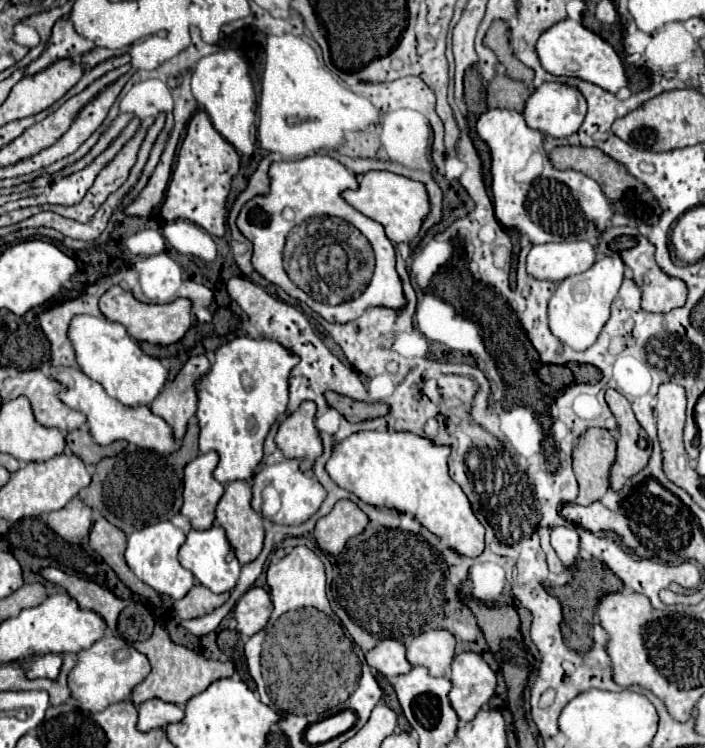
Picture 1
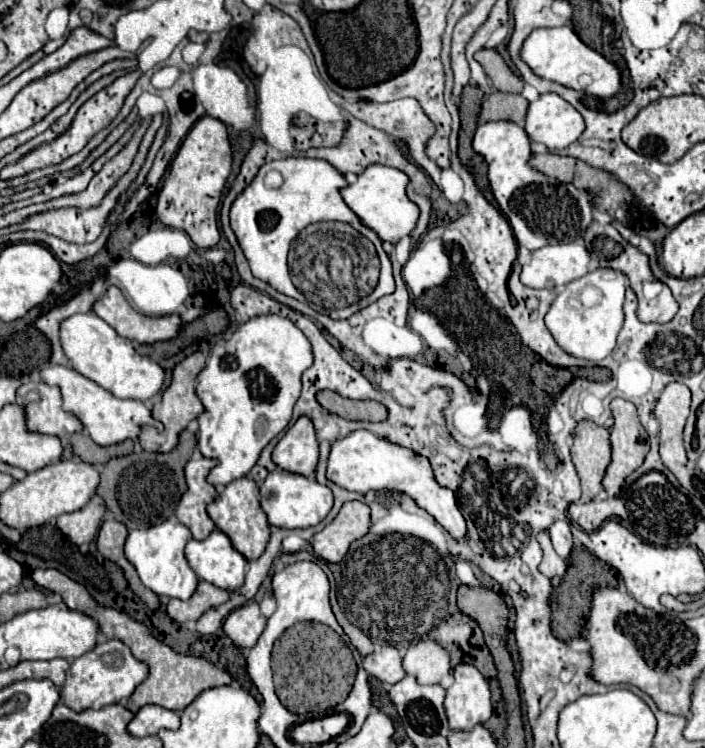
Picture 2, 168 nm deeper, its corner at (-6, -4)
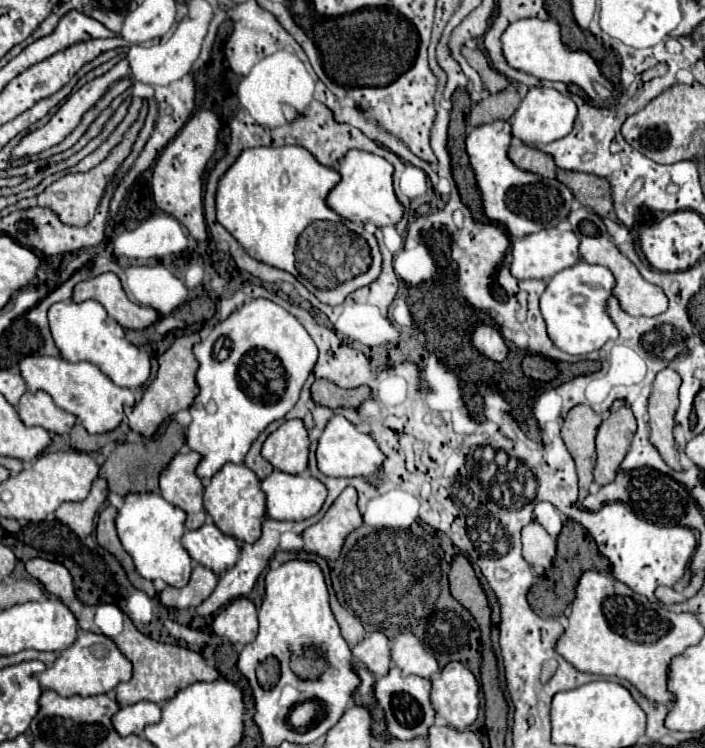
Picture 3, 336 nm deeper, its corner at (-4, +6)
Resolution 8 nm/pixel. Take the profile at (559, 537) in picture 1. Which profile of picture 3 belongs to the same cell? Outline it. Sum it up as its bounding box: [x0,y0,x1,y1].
[534,501,562,537]

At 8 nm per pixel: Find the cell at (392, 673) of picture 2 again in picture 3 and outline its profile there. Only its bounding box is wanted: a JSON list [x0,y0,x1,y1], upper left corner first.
[352,633,390,679]

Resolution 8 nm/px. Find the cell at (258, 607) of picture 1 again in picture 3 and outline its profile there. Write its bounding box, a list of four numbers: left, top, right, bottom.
[212,599,258,645]

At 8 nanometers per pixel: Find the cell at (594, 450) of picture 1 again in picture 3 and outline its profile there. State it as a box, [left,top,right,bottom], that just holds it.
[562,405,602,497]

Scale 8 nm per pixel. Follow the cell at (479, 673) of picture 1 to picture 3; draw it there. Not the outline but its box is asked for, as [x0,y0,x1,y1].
[430,661,478,731]

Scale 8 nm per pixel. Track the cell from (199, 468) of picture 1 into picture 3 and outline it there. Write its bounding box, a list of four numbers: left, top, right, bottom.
[160,451,206,529]

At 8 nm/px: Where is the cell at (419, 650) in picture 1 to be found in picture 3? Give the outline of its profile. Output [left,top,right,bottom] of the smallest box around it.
[390,633,440,679]

